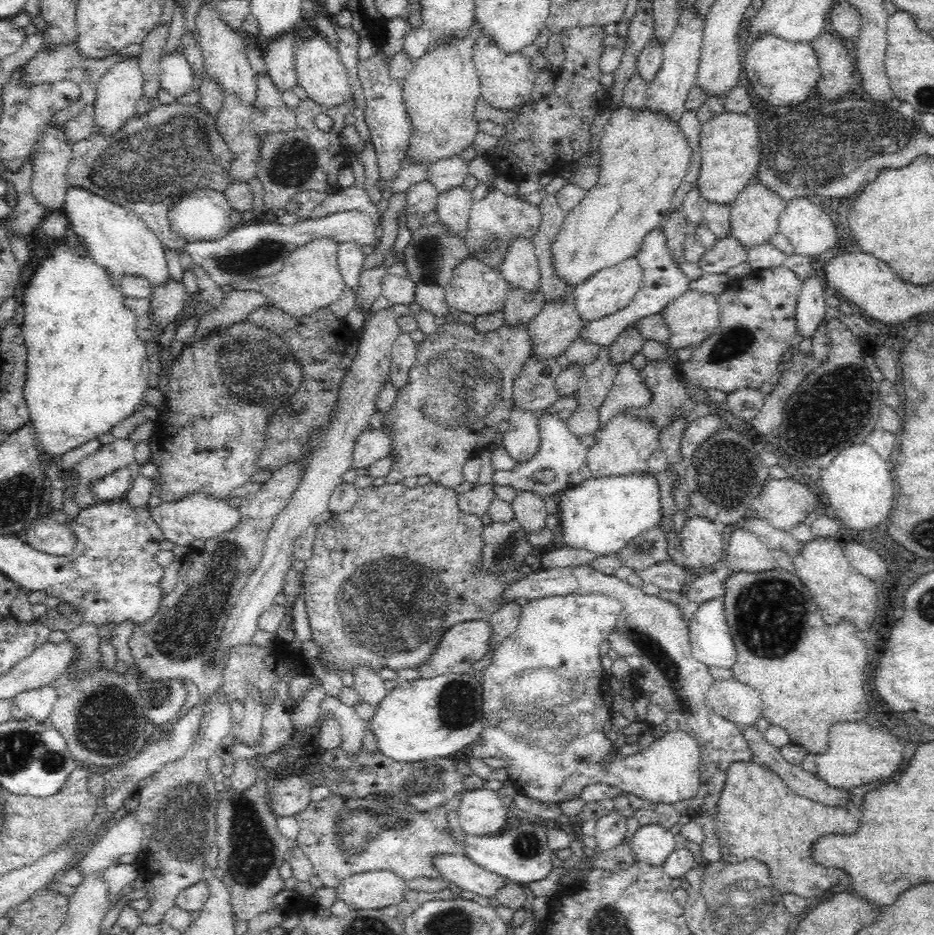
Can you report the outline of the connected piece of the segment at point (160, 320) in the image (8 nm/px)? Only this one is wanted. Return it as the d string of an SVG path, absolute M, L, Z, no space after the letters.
M169 279L166 285L154 289L149 298L156 332L160 335L167 324L170 324L185 308L186 288L184 284Z

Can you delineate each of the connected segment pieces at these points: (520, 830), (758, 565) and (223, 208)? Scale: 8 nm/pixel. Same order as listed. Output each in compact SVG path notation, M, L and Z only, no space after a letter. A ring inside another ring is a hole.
M524 821L519 827L503 830L500 835L468 835L464 840L462 851L466 856L478 866L499 874L504 879L521 883L527 886L532 882L539 882L549 876L552 870L553 850L548 847L546 837L546 826Z
M735 529L730 533L724 563L733 572L766 572L776 570L778 561L772 551L749 529Z
M197 188L180 197L167 210L170 228L186 242L200 242L202 240L218 240L232 230L230 214L233 208L226 200L225 194L208 188Z

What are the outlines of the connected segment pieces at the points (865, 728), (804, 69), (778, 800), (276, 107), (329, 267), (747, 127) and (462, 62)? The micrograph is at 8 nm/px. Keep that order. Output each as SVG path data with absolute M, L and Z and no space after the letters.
M836 722L830 726L828 734L828 751L818 755L808 753L801 766L806 773L818 776L833 788L848 789L868 782L888 782L902 770L904 746L892 734L858 722Z
M762 34L745 47L744 70L752 90L772 106L798 106L812 96L821 77L820 64L809 42L788 42L773 34Z
M757 760L751 762L734 762L727 771L725 788L719 794L716 831L721 848L721 859L725 863L737 863L744 859L756 859L770 869L771 883L786 895L792 893L802 898L816 898L826 890L836 886L842 878L842 870L826 868L814 861L812 846L820 836L826 834L854 834L858 820L854 814L840 807L825 806L815 800L795 794L768 767Z
M260 76L256 80L258 87L254 104L246 104L237 96L225 93L222 108L215 120L217 131L226 141L228 148L233 152L232 163L229 164L226 174L230 182L248 182L257 173L259 144L261 136L269 132L290 132L297 125L295 111L282 101L281 92L274 86L272 79Z
M316 238L291 252L280 272L252 280L236 280L229 285L234 291L255 291L264 295L269 306L294 318L312 315L316 310L335 305L346 286L338 268L338 245L331 238Z
M724 111L702 123L699 133L701 162L696 181L702 199L714 204L730 206L752 180L752 176L756 175L761 159L762 140L750 116L752 116L750 113L734 114Z
M474 21L466 38L458 42L446 40L414 61L412 72L402 82L404 108L411 122L411 137L405 150L404 164L407 161L429 166L436 160L460 155L462 150L472 146L479 131L479 122L474 114L476 102L481 96L473 46L480 33L480 25Z

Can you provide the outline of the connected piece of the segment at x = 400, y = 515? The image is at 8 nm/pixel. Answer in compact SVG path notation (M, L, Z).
M386 482L382 486L366 486L359 489L358 502L354 506L342 513L333 513L326 522L320 523L315 531L313 541L312 557L305 561L305 568L301 571L301 582L304 582L304 602L308 615L308 622L312 632L311 641L316 644L315 648L320 648L319 654L314 653L314 657L321 662L330 672L338 673L338 670L347 670L352 673L354 668L365 666L372 672L378 672L382 668L392 669L400 668L418 668L430 660L434 650L438 648L438 642L450 626L460 622L472 620L487 620L491 614L494 614L504 600L504 588L512 584L514 580L526 578L537 568L535 563L530 562L519 566L518 568L494 573L480 569L480 560L482 557L482 548L484 548L484 539L482 539L482 530L484 524L480 521L478 515L462 513L458 506L458 493L452 488L446 488L436 483L428 483L413 488L406 487L402 483L390 484Z

